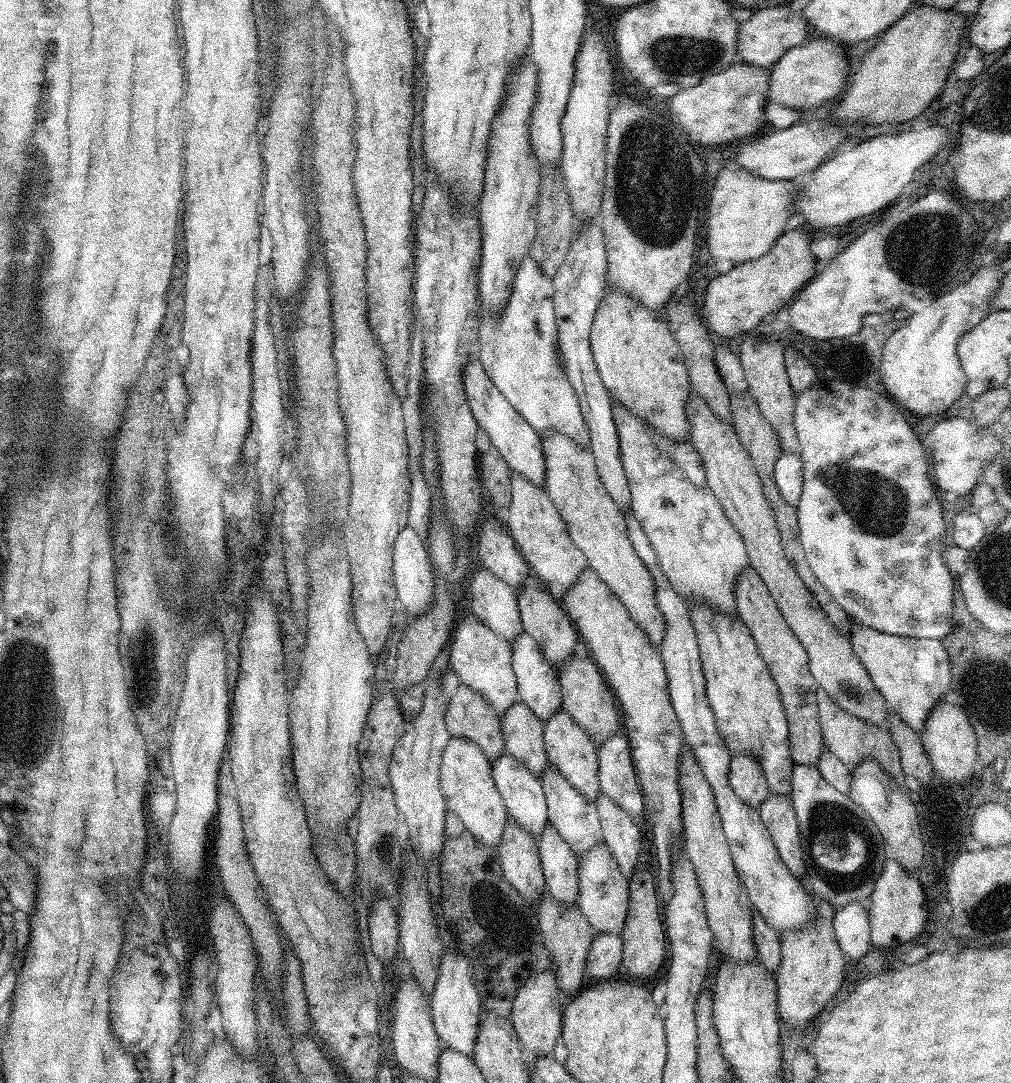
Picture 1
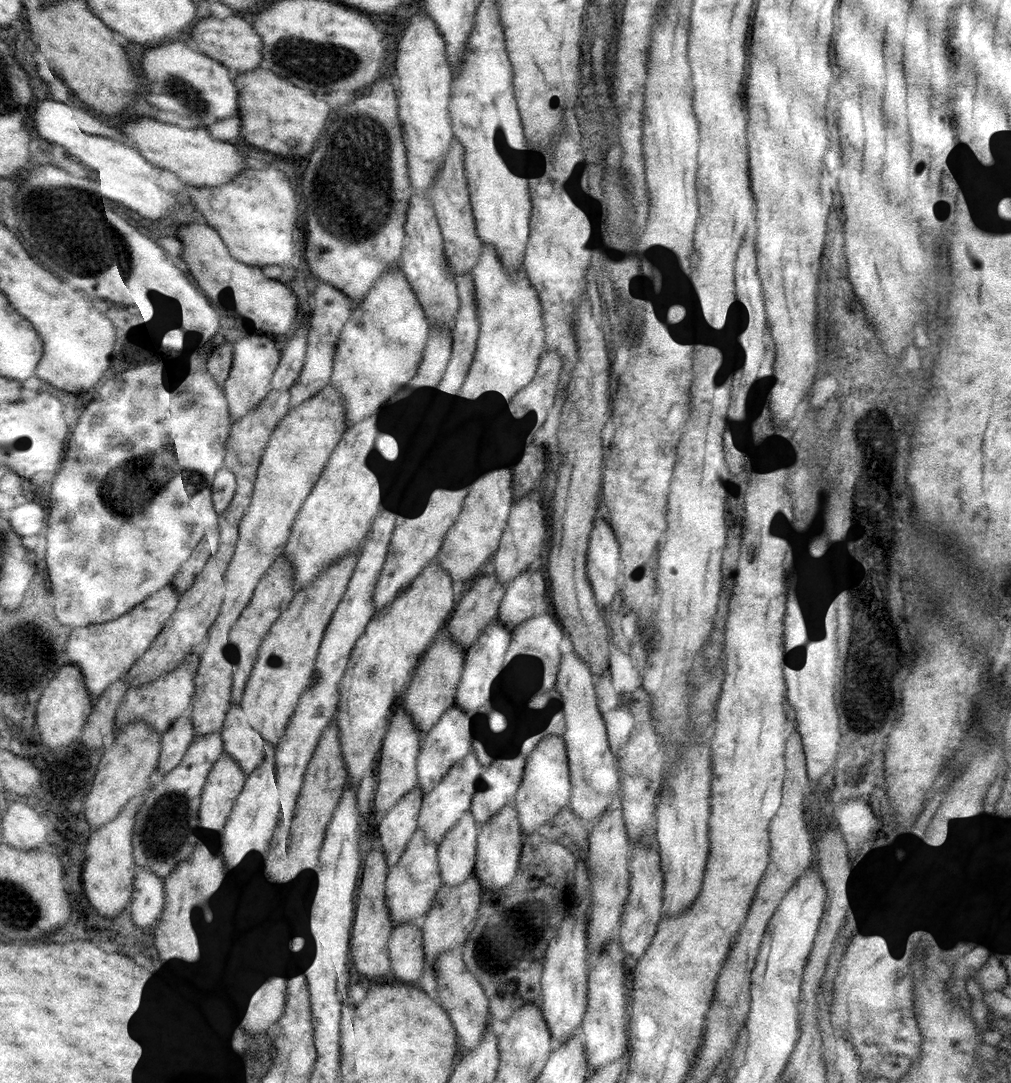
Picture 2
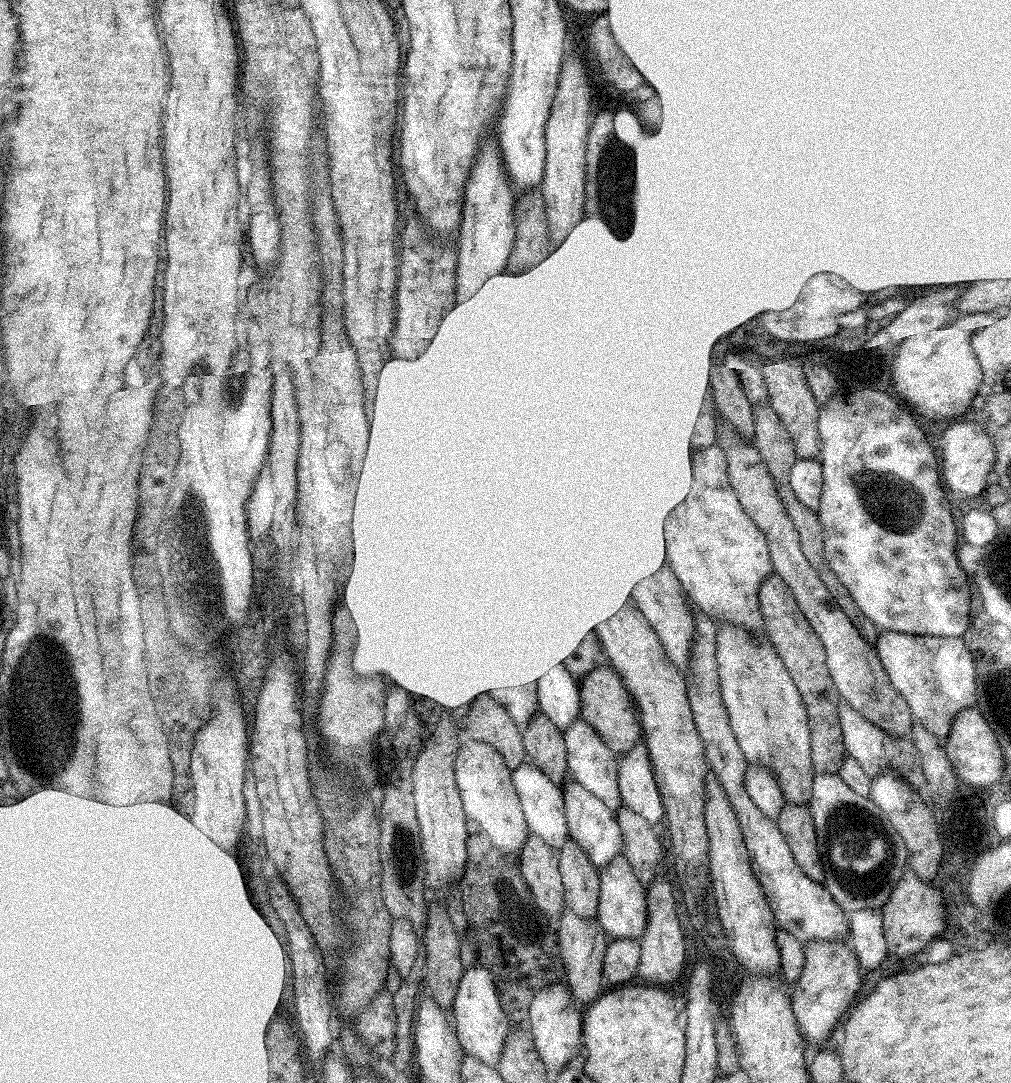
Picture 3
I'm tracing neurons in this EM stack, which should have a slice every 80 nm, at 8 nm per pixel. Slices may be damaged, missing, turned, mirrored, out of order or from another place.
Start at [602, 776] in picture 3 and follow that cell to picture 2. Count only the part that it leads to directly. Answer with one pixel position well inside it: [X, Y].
[452, 737]

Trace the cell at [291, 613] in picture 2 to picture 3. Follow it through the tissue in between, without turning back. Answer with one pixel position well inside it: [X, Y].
[767, 714]

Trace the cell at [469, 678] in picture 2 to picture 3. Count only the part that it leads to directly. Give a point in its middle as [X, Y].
[558, 694]

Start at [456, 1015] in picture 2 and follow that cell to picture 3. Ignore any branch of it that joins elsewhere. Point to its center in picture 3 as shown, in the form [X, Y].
[555, 1018]

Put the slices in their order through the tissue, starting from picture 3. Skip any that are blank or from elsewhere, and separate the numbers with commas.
3, 1, 2

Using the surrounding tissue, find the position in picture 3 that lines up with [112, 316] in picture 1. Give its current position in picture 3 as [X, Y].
[93, 317]

